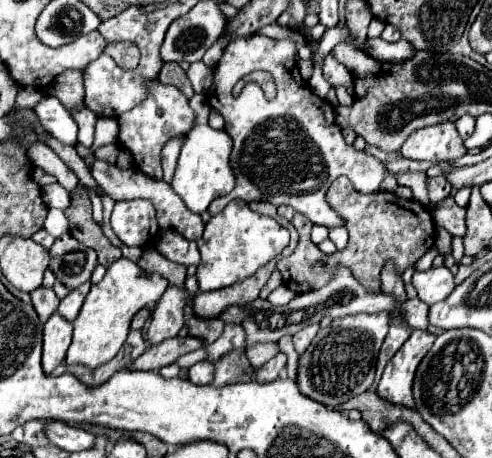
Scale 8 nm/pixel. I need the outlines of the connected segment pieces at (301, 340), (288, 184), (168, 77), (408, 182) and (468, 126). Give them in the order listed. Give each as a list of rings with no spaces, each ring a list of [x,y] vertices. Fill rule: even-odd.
[[[314,324],[314,326],[306,326],[304,330],[300,330],[298,334],[294,334],[294,336],[292,336],[292,340],[294,340],[294,348],[296,348],[298,356],[300,356],[300,354],[304,354],[306,346],[310,346],[312,338],[316,336],[316,332],[318,332],[318,326]]]
[[[252,34],[232,40],[216,64],[214,82],[206,92],[206,100],[224,116],[224,130],[234,140],[230,166],[236,176],[236,186],[230,194],[216,198],[208,206],[210,216],[220,214],[234,198],[244,202],[266,200],[274,206],[288,204],[314,224],[332,228],[344,224],[326,202],[326,190],[338,176],[346,176],[358,192],[378,190],[386,172],[384,164],[354,146],[346,146],[342,128],[334,120],[334,108],[328,100],[318,98],[300,76],[294,52],[296,42],[292,40],[272,40],[262,34]],[[254,70],[272,74],[278,88],[274,100],[266,100],[262,94],[258,96],[256,90],[238,98],[232,96],[234,84]]]
[[[176,62],[164,64],[162,70],[160,70],[160,74],[158,74],[158,80],[160,80],[162,84],[172,84],[172,86],[180,88],[186,98],[192,98],[192,96],[194,96],[194,90],[192,90],[192,84],[190,84],[186,72],[184,72],[184,70],[180,68],[180,64],[176,64]]]
[[[412,172],[396,174],[396,180],[398,180],[398,184],[412,188],[414,198],[416,198],[418,202],[422,202],[424,206],[430,204],[430,200],[428,200],[428,192],[426,192],[426,174],[424,174],[424,172],[418,172],[418,174],[412,174]]]
[[[462,116],[454,124],[456,124],[456,130],[458,130],[462,140],[466,140],[474,132],[474,118],[472,116]]]

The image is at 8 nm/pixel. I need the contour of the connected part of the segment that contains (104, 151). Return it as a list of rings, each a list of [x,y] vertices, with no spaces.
[[[110,144],[110,146],[102,146],[102,148],[98,148],[96,152],[94,152],[94,156],[98,158],[98,160],[106,160],[106,162],[116,162],[116,156],[118,156],[118,148],[114,146],[114,144]]]

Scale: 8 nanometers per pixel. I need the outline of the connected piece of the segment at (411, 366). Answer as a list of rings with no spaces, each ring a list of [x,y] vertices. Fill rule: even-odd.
[[[414,330],[404,346],[394,354],[394,358],[386,364],[382,380],[378,384],[380,398],[414,408],[412,400],[412,380],[420,360],[432,348],[436,336],[428,330]]]

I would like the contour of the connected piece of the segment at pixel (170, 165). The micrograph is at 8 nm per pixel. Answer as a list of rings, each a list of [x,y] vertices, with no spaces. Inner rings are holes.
[[[172,138],[172,142],[166,142],[166,146],[162,150],[162,168],[164,168],[164,180],[166,182],[172,180],[182,142],[184,142],[184,138]]]

